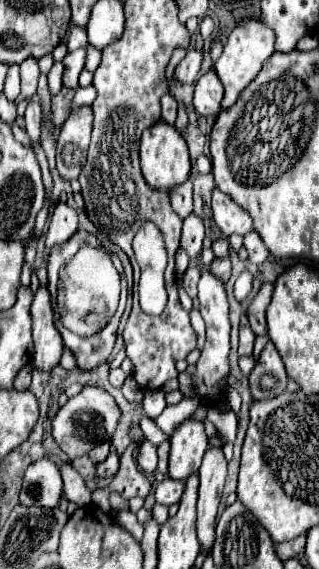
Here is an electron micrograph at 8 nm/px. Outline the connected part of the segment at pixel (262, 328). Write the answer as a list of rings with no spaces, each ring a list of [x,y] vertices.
[[[262,284],[260,292],[248,306],[246,316],[248,316],[252,332],[256,336],[266,336],[266,308],[270,304],[270,296],[272,296],[272,284]]]

